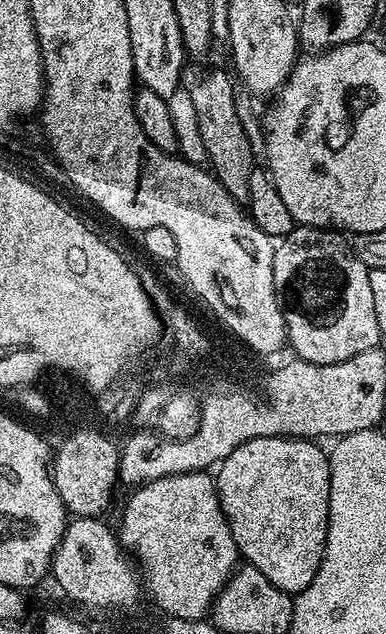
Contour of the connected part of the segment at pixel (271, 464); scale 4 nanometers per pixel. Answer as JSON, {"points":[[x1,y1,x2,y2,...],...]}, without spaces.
{"points":[[298,437,249,439,220,461,214,474,219,502,240,558,257,567,273,587,292,595,305,591,305,587,313,583,327,542,331,463,328,454,315,445,318,444,314,440]]}

